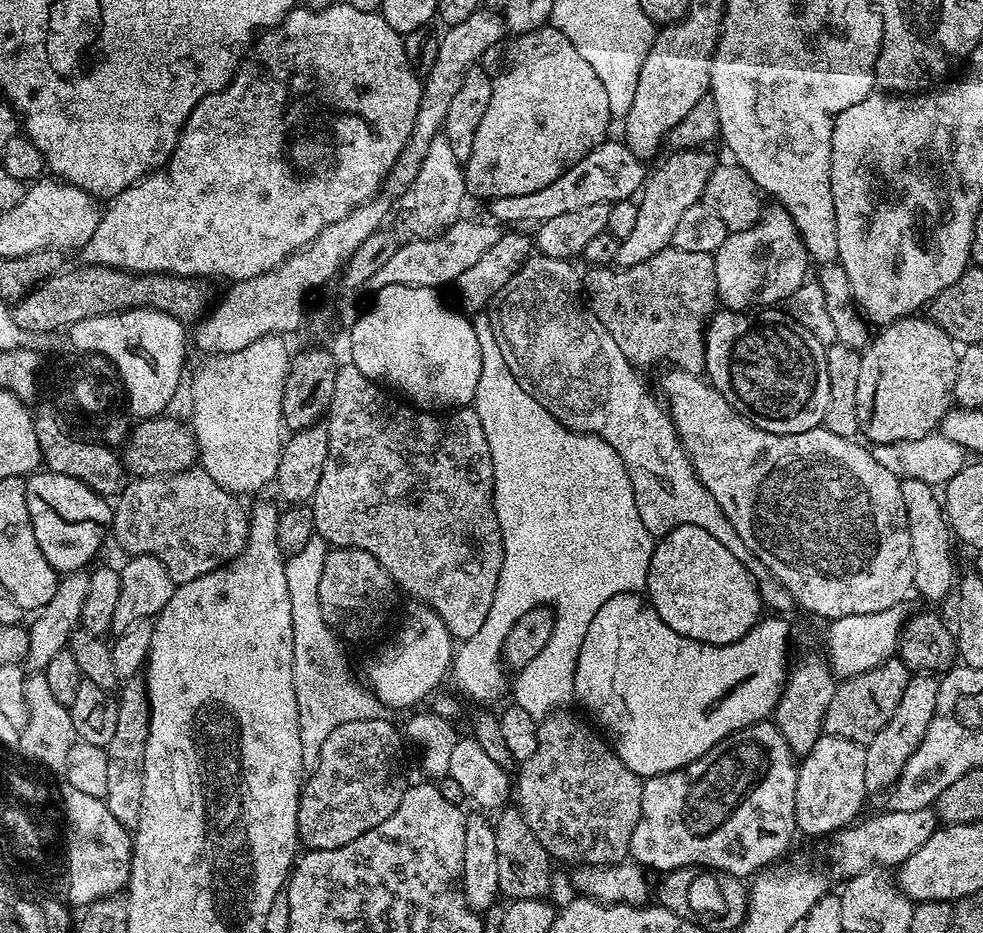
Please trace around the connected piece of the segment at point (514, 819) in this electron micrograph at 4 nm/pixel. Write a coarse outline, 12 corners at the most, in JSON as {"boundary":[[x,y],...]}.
{"boundary":[[519,807],[494,820],[499,895],[547,897],[552,857]]}

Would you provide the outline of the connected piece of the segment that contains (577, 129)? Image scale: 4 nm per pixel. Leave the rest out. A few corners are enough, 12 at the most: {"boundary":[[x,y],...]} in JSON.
{"boundary":[[566,34],[513,35],[462,164],[534,194],[604,143],[610,98]]}

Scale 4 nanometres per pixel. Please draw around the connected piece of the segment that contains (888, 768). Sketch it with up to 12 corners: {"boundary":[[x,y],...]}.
{"boundary":[[912,674],[894,718],[866,745],[866,786],[883,793],[918,750],[940,681]]}

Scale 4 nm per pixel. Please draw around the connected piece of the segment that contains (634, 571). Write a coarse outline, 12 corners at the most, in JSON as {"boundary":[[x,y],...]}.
{"boundary":[[498,350],[474,407],[504,543],[497,615],[647,589],[614,446],[559,424]]}

